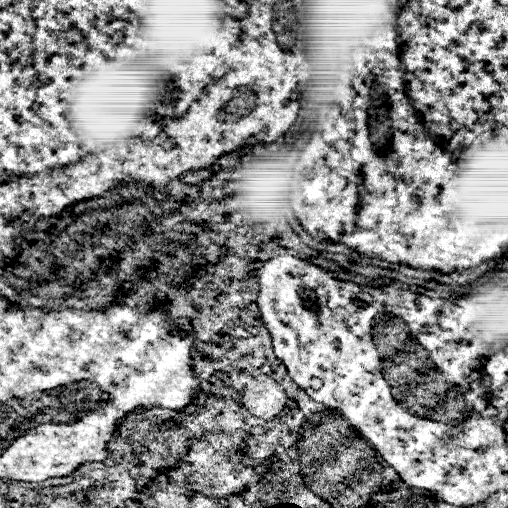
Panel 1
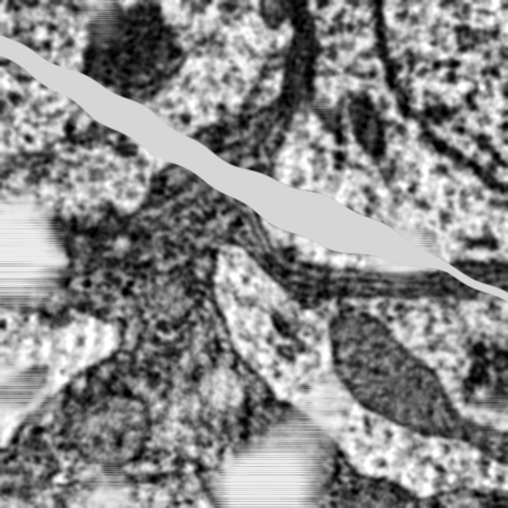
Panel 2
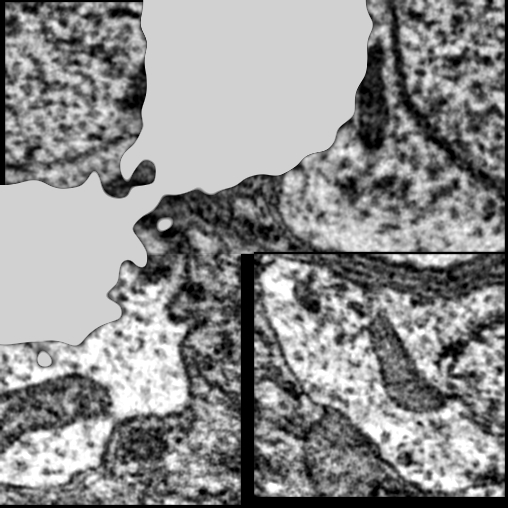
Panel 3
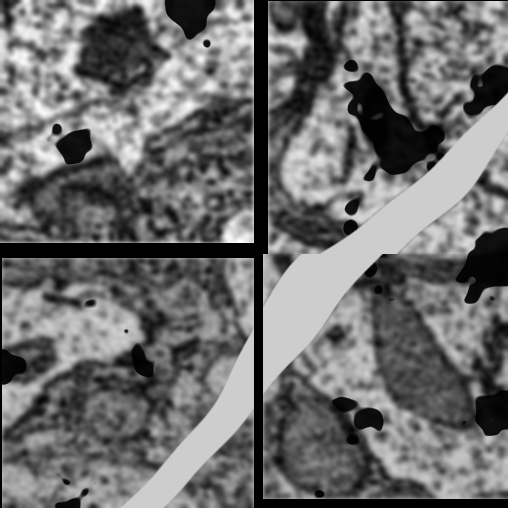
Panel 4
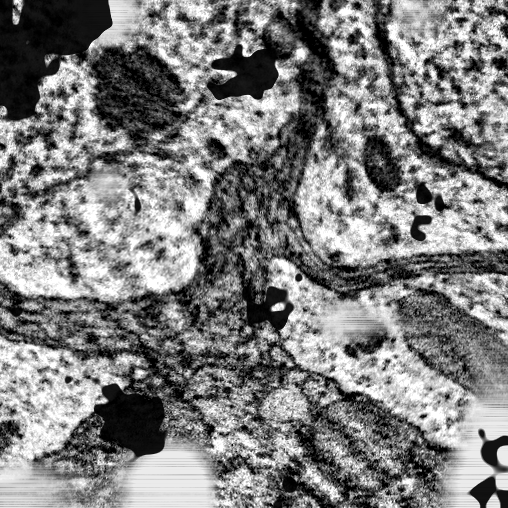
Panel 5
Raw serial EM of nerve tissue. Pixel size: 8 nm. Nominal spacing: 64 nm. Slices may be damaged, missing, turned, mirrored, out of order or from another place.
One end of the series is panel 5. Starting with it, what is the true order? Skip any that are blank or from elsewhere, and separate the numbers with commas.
5, 2, 4, 1, 3

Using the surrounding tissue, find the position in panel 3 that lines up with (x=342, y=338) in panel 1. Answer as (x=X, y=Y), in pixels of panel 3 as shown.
(x=344, y=339)

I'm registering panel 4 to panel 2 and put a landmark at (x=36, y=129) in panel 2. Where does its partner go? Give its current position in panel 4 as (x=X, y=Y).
(x=46, y=104)

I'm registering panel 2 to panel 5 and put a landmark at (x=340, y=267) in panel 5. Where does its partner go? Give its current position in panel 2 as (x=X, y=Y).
(x=291, y=267)

